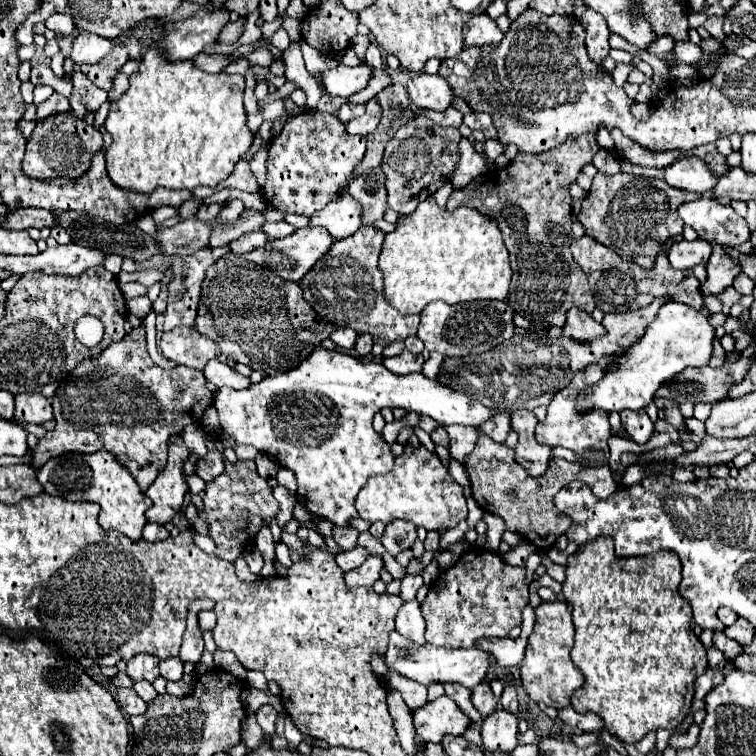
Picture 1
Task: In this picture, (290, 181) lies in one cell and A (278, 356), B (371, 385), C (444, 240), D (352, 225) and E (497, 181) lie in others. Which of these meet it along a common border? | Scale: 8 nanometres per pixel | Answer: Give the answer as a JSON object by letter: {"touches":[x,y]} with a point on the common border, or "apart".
{"A":"apart","B":"apart","C":"apart","D":{"touches":[324,205]},"E":"apart"}

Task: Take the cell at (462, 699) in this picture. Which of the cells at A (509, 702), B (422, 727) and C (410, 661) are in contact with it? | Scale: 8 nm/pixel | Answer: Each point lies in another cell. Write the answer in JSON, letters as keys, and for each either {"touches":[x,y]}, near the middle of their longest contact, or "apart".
{"A":"apart","B":{"touches":[459,706]},"C":{"touches":[458,684]}}

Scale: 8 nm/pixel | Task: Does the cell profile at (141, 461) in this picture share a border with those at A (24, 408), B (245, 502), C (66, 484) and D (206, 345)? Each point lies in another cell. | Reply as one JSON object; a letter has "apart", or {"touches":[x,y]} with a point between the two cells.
{"A":{"touches":[52,408]},"B":"apart","C":{"touches":[98,451]},"D":{"touches":[190,367]}}

